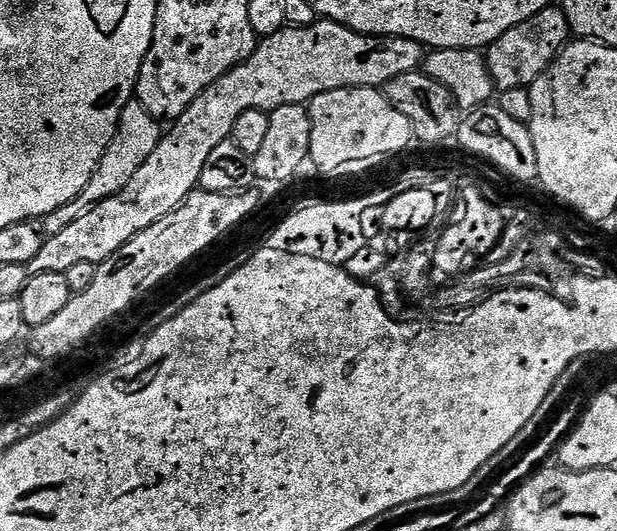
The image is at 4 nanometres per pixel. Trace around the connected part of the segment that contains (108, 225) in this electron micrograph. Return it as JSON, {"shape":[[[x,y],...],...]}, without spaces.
{"shape":[[[316,21],[308,27],[288,25],[283,30],[258,40],[255,52],[244,63],[239,63],[229,73],[225,73],[209,89],[201,92],[191,102],[189,109],[181,113],[174,120],[172,131],[168,130],[163,140],[153,149],[153,157],[133,173],[133,181],[125,185],[121,193],[109,197],[98,203],[85,217],[77,217],[73,225],[61,229],[61,233],[47,235],[37,257],[27,264],[28,276],[37,273],[61,273],[66,275],[73,265],[89,261],[93,264],[101,264],[109,257],[113,257],[126,243],[133,241],[137,233],[149,229],[149,225],[157,225],[161,217],[169,217],[185,200],[191,192],[199,187],[201,169],[205,169],[205,161],[209,153],[221,145],[221,141],[231,138],[233,125],[237,125],[237,117],[241,113],[250,111],[266,111],[281,109],[281,105],[307,105],[313,97],[321,93],[329,93],[333,89],[345,89],[346,87],[374,87],[386,88],[393,77],[401,77],[401,73],[413,73],[420,70],[425,63],[425,48],[422,43],[413,41],[409,37],[397,37],[396,35],[362,35],[353,29],[349,29],[340,23],[330,21]]]}

